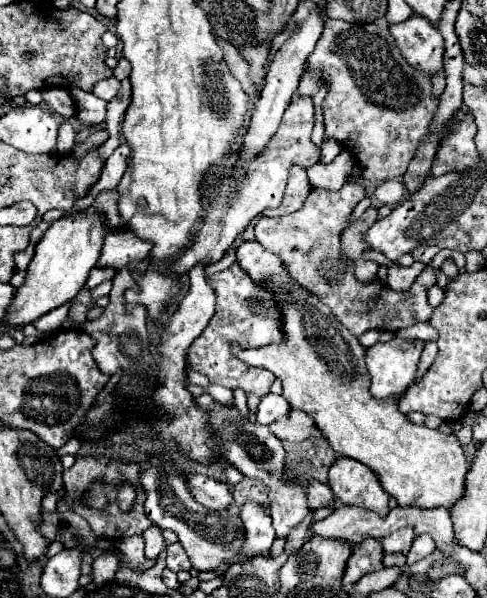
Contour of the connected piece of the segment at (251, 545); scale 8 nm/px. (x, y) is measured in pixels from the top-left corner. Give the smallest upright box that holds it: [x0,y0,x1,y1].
[240,502,274,556]

